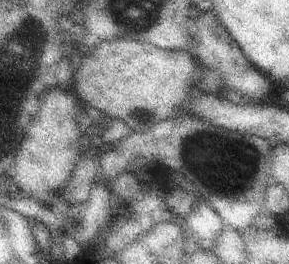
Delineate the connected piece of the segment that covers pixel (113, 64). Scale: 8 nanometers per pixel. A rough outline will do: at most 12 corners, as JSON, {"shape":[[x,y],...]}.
{"shape":[[113,39],[75,57],[83,107],[147,131],[193,91],[191,51]]}

